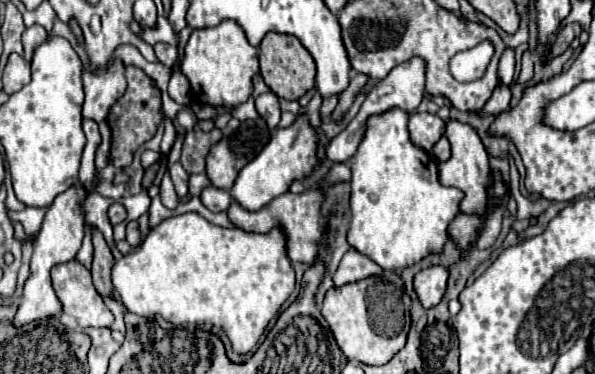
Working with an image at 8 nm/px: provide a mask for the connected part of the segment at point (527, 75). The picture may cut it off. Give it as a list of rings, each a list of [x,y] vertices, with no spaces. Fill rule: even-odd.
[[[525,51],[523,53],[523,67],[521,67],[521,73],[519,73],[519,77],[515,79],[515,83],[521,83],[521,85],[525,85],[527,81],[531,81],[533,79],[533,59],[531,59],[531,53],[529,51]]]

